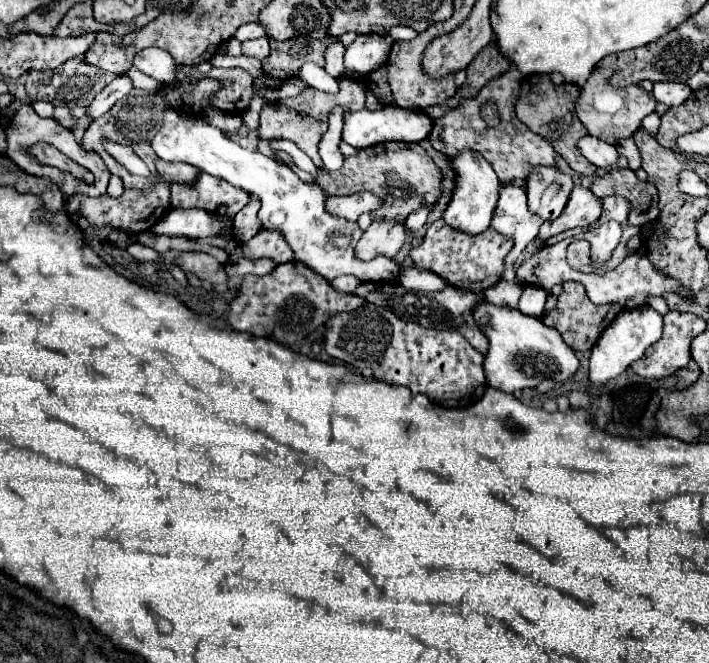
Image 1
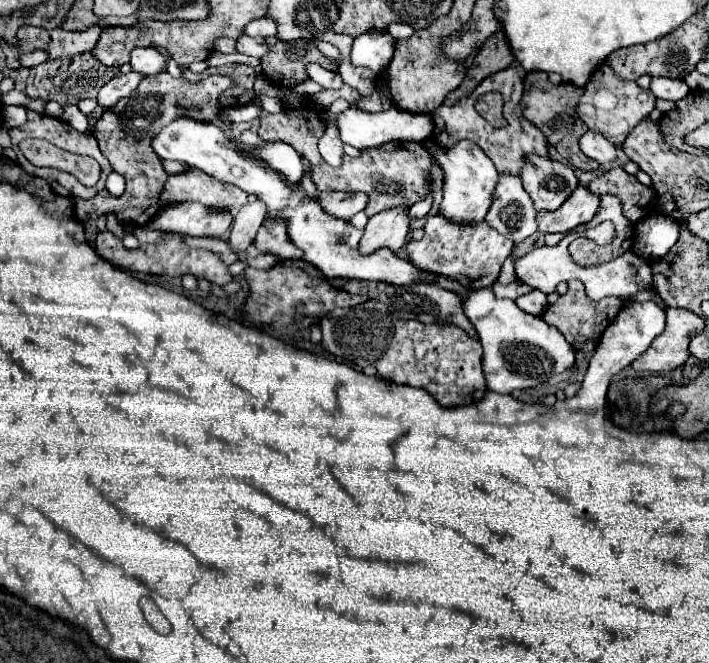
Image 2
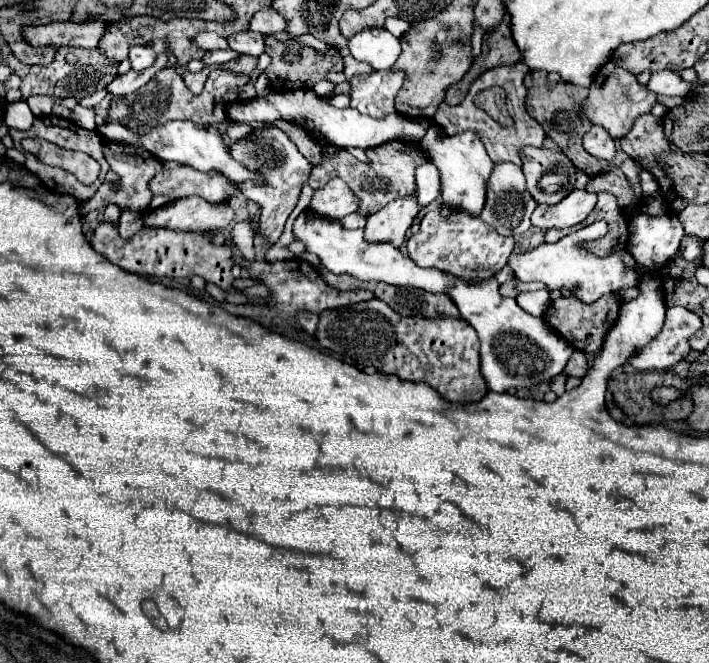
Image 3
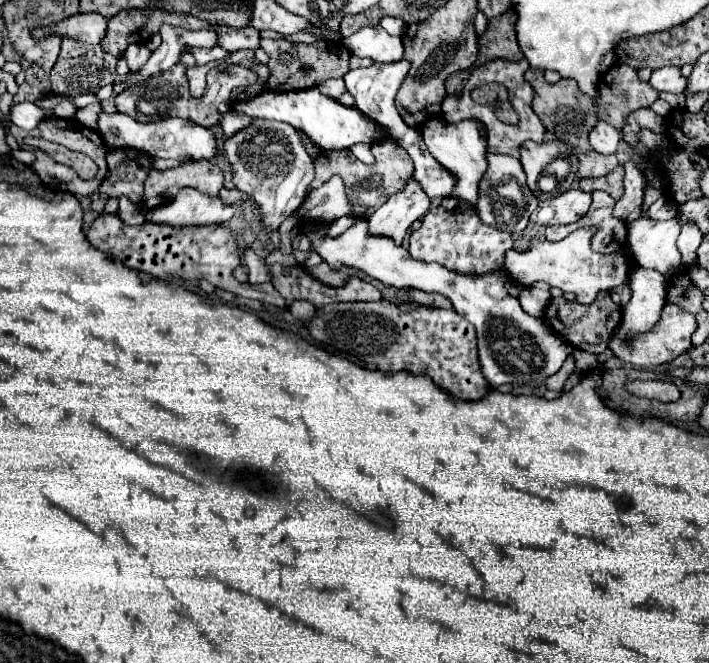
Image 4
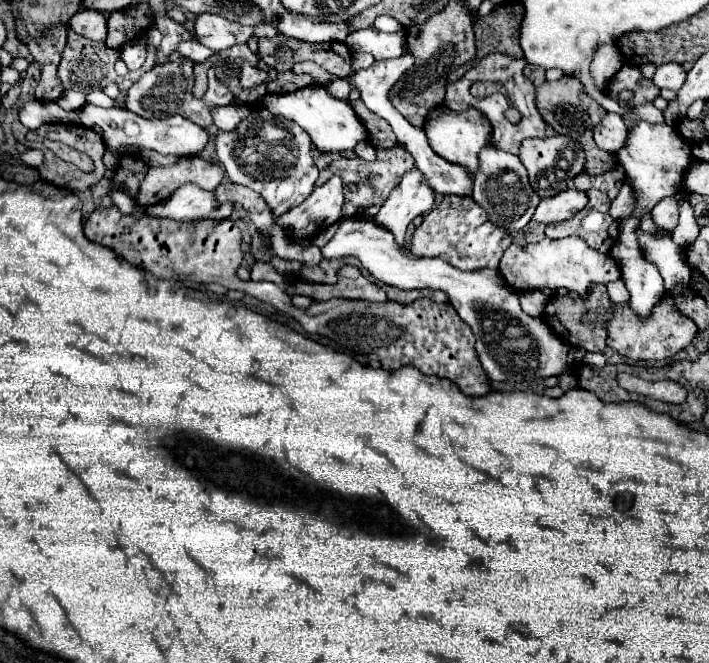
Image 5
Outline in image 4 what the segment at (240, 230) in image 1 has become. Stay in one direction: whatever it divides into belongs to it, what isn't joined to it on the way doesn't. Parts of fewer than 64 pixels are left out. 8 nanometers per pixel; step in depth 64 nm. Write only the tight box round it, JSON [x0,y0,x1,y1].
[244,248,272,284]

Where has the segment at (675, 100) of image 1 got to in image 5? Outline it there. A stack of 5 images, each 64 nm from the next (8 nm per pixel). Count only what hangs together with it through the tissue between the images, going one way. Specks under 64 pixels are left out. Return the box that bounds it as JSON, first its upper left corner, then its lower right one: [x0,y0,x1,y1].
[652,64,686,92]

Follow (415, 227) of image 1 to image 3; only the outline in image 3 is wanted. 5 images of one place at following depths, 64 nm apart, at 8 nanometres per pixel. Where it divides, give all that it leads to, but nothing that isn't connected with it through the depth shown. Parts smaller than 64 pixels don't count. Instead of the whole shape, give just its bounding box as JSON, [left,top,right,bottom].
[416,162,440,210]

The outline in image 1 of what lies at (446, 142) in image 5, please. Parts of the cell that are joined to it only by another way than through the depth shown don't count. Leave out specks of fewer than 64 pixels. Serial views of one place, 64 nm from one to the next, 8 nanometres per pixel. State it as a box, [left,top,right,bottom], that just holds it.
[444,152,500,236]

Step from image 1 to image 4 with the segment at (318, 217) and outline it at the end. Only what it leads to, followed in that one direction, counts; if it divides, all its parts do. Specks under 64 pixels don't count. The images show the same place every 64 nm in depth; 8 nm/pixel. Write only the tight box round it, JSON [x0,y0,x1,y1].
[98,112,572,388]

